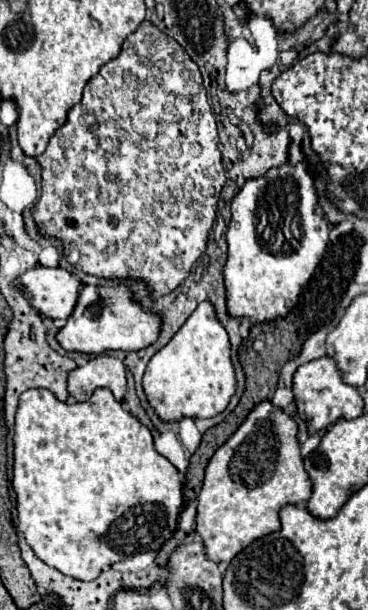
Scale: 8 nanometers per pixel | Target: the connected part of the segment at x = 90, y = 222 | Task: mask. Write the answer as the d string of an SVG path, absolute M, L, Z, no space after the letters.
M143 21L139 25L139 29L125 39L119 57L105 63L99 69L99 73L95 77L91 77L91 81L85 85L81 103L75 105L69 111L67 123L55 131L55 135L49 141L47 151L37 157L37 161L41 165L43 183L41 183L39 201L33 207L33 217L35 217L39 229L45 237L55 237L63 243L65 259L73 267L77 267L79 271L91 273L95 277L105 277L105 279L137 277L137 279L143 279L143 281L149 283L153 297L167 295L189 275L191 265L203 255L209 231L215 223L217 197L219 197L219 193L221 193L221 189L227 181L223 161L221 161L221 153L219 153L217 145L219 145L217 121L215 121L215 115L213 115L213 111L207 103L207 93L205 93L203 79L201 79L197 65L189 59L189 55L183 51L183 47L175 39L171 39L169 35L159 31L153 23Z

